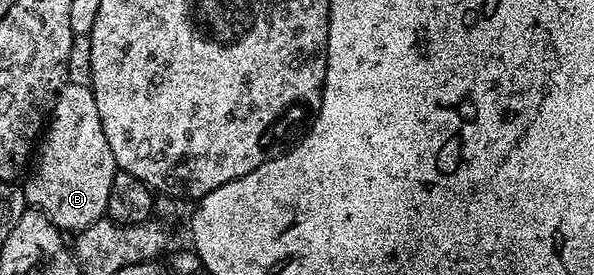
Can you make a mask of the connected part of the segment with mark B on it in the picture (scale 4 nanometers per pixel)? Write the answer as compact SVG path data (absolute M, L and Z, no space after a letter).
M86 83L64 84L55 99L55 107L51 110L45 135L37 148L37 155L30 165L31 177L28 178L27 184L22 185L28 205L32 209L44 212L64 233L78 234L93 222L104 219L109 202L109 186L113 186L116 171L113 150L109 150L109 142L105 142L105 130L101 130L101 114L97 114L97 102L90 87Z

